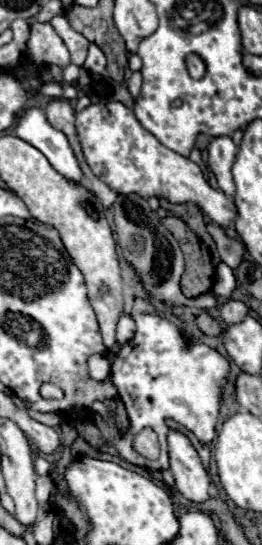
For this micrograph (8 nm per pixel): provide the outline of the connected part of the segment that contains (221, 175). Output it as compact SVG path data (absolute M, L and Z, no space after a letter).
M212 137L208 143L208 165L214 171L220 189L226 195L234 195L234 181L232 181L232 163L236 157L236 145L230 137Z

